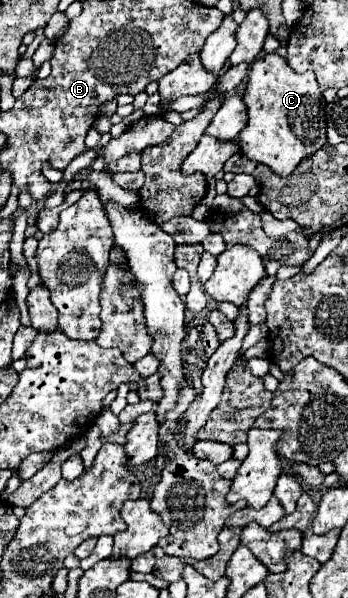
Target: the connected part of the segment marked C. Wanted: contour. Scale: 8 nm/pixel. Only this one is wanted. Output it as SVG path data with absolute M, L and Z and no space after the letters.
M263 54L249 68L243 102L249 122L239 134L239 148L249 160L269 166L275 174L289 176L305 156L327 144L325 100L315 72L297 74L279 54Z

